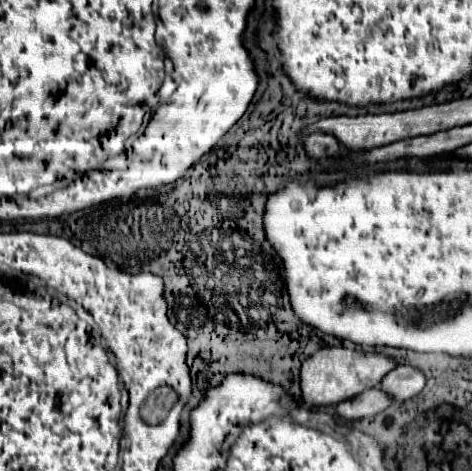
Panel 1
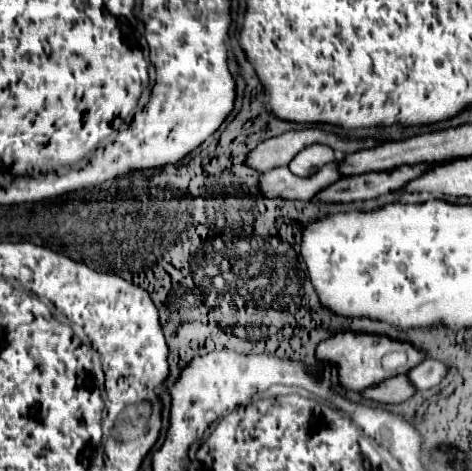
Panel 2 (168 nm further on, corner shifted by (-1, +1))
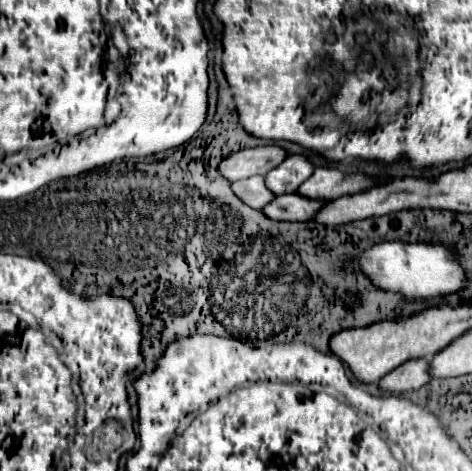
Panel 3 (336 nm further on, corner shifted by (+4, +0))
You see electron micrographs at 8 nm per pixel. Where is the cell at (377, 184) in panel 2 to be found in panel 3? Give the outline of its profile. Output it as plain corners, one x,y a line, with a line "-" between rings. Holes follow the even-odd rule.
294,192
274,198
262,212
272,220
310,220
326,204
328,200
312,200

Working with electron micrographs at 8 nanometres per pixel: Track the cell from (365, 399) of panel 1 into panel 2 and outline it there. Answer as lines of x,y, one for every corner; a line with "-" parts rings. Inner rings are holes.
395,375
391,379
385,379
379,385
373,385
369,389
365,389
363,393
367,399
383,403
383,405
395,405
395,403
403,403
409,397
415,395
415,387
409,381
407,375

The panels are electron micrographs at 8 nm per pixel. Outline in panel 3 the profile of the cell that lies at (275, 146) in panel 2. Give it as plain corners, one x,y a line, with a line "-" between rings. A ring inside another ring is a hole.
256,146
240,150
220,164
220,172
230,182
250,178
256,174
268,174
286,158
286,150
280,146

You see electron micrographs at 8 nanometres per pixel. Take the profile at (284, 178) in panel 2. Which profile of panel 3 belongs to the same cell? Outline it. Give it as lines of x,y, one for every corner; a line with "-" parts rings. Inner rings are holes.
264,176
236,180
236,182
232,182
232,190
242,202
246,202
248,206
252,206
256,210
262,210
268,202
272,202
272,198
276,198
276,194
272,194
264,186

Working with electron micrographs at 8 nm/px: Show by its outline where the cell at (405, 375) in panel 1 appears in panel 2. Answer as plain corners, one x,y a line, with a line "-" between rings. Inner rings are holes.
425,359
417,367
409,371
409,379
413,379
413,385
417,389
431,389
441,383
441,379
447,375
449,367
437,359

